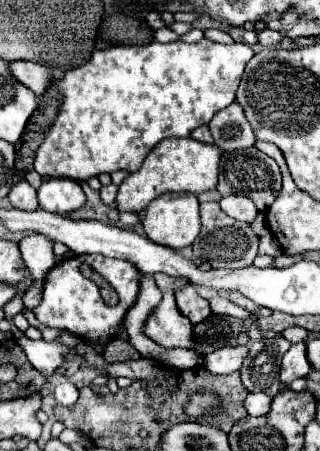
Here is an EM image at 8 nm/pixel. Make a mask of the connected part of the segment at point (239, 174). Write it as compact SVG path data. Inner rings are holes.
M256 146L222 154L220 178L218 178L218 186L216 186L216 190L222 196L228 196L228 194L248 196L258 206L260 212L266 212L272 206L274 198L278 196L280 188L282 188L282 174L280 174L278 164L274 160L270 160L264 152L260 152Z

